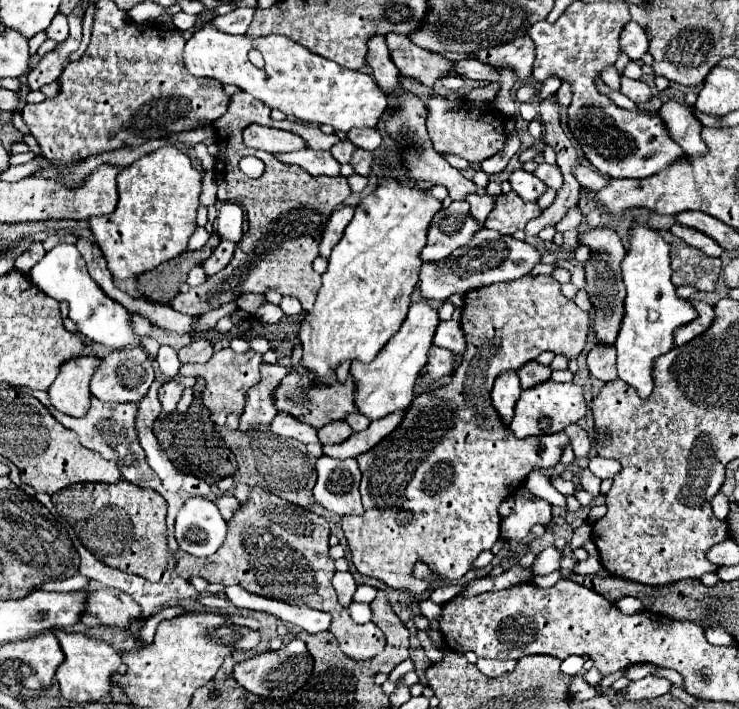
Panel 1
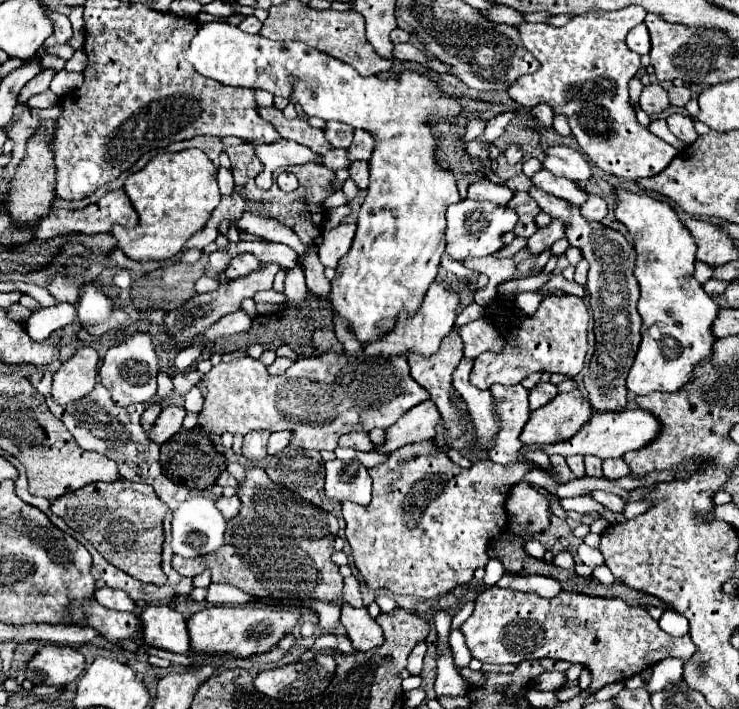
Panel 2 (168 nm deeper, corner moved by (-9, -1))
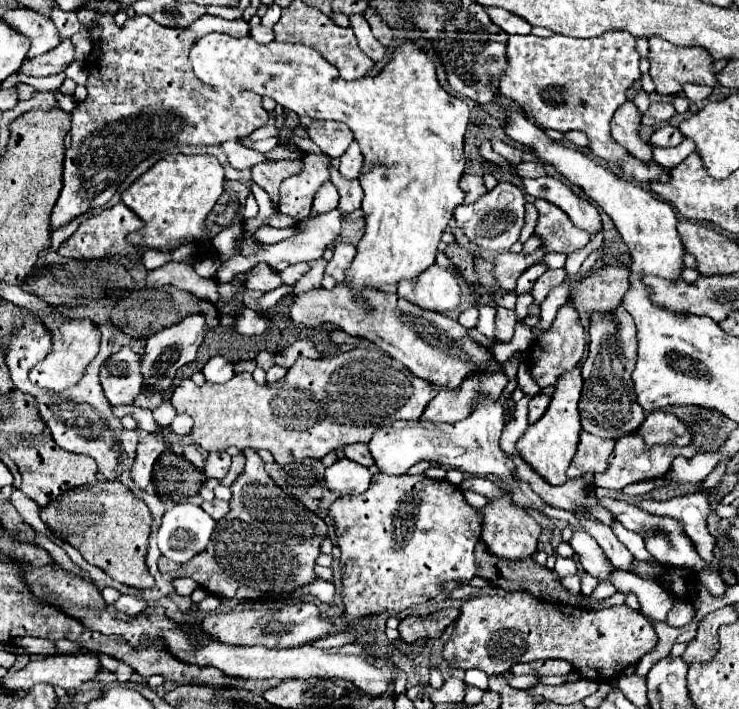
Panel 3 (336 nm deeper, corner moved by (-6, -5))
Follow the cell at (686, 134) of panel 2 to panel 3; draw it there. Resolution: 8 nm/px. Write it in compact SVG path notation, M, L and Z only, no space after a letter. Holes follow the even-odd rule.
M664 125L660 127L652 137L650 137L650 143L652 145L660 145L660 147L676 147L682 143L682 135L680 135L680 129L674 127L674 125Z

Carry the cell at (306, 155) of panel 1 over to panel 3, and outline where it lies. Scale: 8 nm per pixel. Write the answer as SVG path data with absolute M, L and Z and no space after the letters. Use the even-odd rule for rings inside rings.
M238 141L222 143L222 149L228 155L228 161L234 169L250 169L256 163L266 163L268 161L264 153L260 153L256 149L250 149L250 147L244 147Z

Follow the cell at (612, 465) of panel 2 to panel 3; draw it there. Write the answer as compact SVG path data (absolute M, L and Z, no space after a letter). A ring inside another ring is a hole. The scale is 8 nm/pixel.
M622 437L622 439L616 441L616 447L614 447L612 455L608 457L606 471L594 475L594 483L598 487L606 487L606 489L622 489L622 487L636 483L636 481L664 477L670 471L672 461L678 455L682 455L682 449L674 447L674 445L670 445L670 447L658 445L658 447L652 447L652 449L646 449L646 445L640 437Z

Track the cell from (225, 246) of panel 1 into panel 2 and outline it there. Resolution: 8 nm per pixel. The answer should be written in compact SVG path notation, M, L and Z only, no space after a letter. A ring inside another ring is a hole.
M241 253L241 255L237 255L237 257L231 259L225 275L227 275L229 279L239 279L239 277L245 277L245 275L257 271L259 267L261 267L261 263L259 263L259 259L257 259L255 255L251 255L251 253Z

